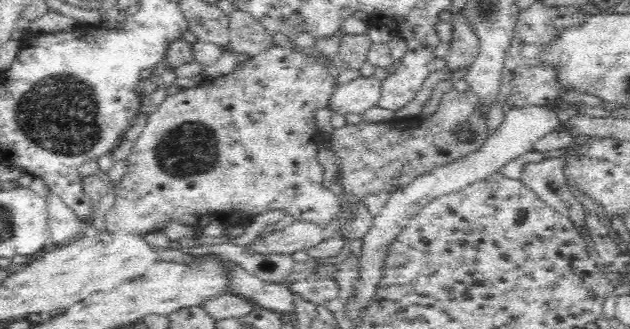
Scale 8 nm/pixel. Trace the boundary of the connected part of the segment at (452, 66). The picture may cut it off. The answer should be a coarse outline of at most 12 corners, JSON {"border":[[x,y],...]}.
{"border":[[462,17],[452,18],[446,70],[457,76],[480,55],[479,39]]}

